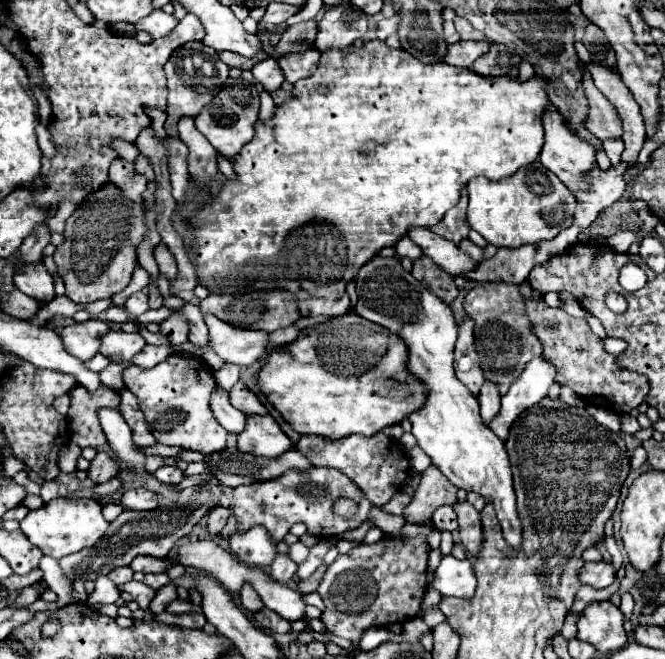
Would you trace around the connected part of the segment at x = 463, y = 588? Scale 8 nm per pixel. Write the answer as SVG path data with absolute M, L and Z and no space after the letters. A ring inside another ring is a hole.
M444 555L434 579L430 583L442 597L460 597L470 599L476 589L476 577L472 571L472 563L468 559L458 561L452 555Z

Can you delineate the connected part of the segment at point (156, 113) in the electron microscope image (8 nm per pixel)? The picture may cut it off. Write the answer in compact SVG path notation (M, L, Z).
M144 106L143 108L144 108L145 112L149 116L151 116L153 121L155 121L153 127L156 131L156 136L160 137L160 138L166 137L167 135L164 130L164 123L167 119L166 113L157 108L152 108L152 107L148 107L148 106Z

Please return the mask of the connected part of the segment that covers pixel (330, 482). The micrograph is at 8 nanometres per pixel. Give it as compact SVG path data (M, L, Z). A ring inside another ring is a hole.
M314 467L314 471L288 471L286 475L282 475L282 479L272 479L268 483L262 481L246 487L236 487L232 513L238 521L238 527L252 527L254 523L262 523L280 543L294 523L304 523L308 527L308 533L316 537L340 537L346 531L358 529L362 521L368 519L372 507L374 505L366 499L362 489L354 481L346 479L346 475L342 475L340 471ZM338 497L350 497L358 501L356 519L348 521L332 513L332 503Z

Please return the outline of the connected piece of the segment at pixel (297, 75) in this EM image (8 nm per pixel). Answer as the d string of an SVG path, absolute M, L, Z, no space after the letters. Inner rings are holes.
M310 49L310 51L306 51L306 53L286 55L286 59L280 59L280 61L278 61L278 65L282 67L286 81L296 83L298 79L308 77L308 75L312 75L312 73L316 71L318 59L320 59L320 53L314 51L314 49Z

